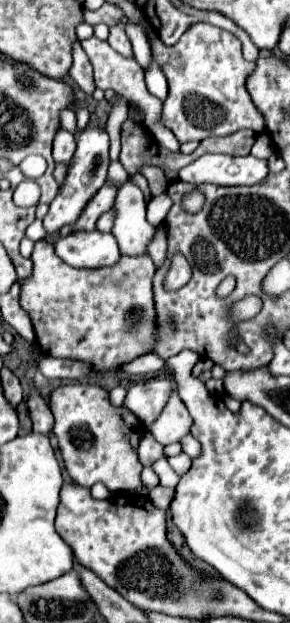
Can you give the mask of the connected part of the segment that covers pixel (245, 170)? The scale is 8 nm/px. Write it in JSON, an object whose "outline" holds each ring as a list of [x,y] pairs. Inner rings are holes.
{"outline":[[[204,154],[192,164],[180,170],[180,180],[198,184],[216,184],[216,186],[252,186],[262,182],[268,176],[268,160],[258,160],[256,156],[226,156],[226,154]]]}

